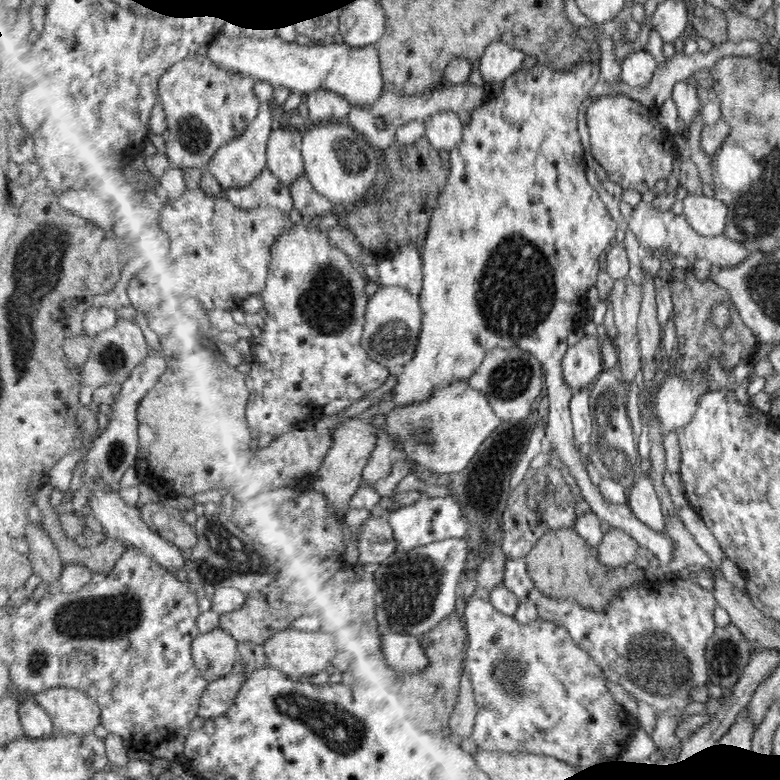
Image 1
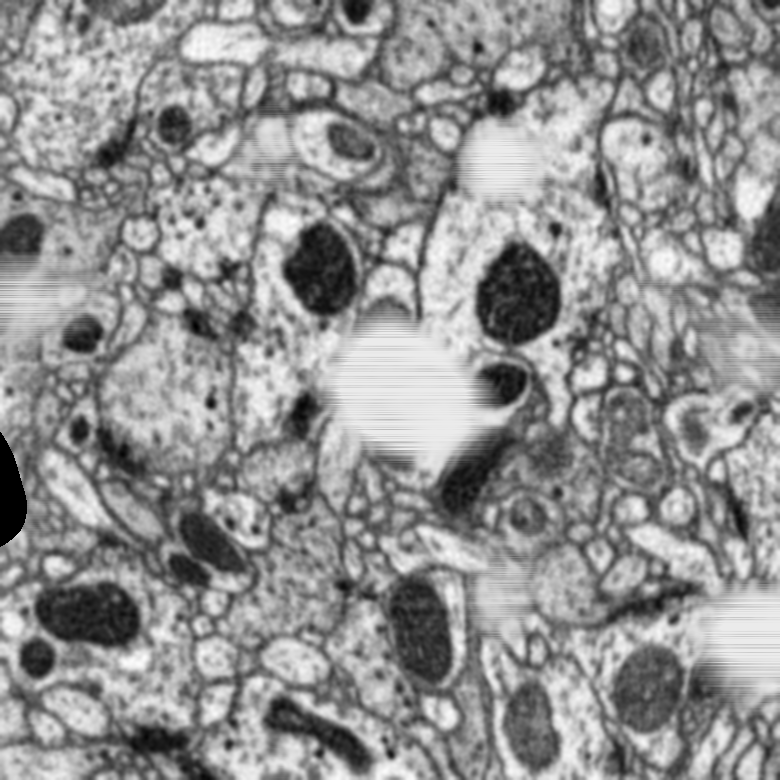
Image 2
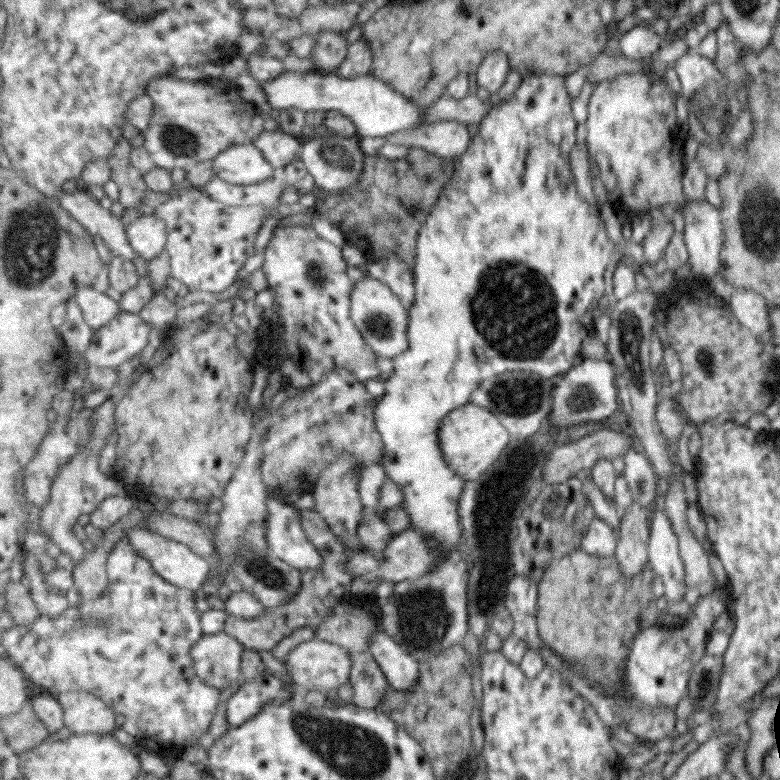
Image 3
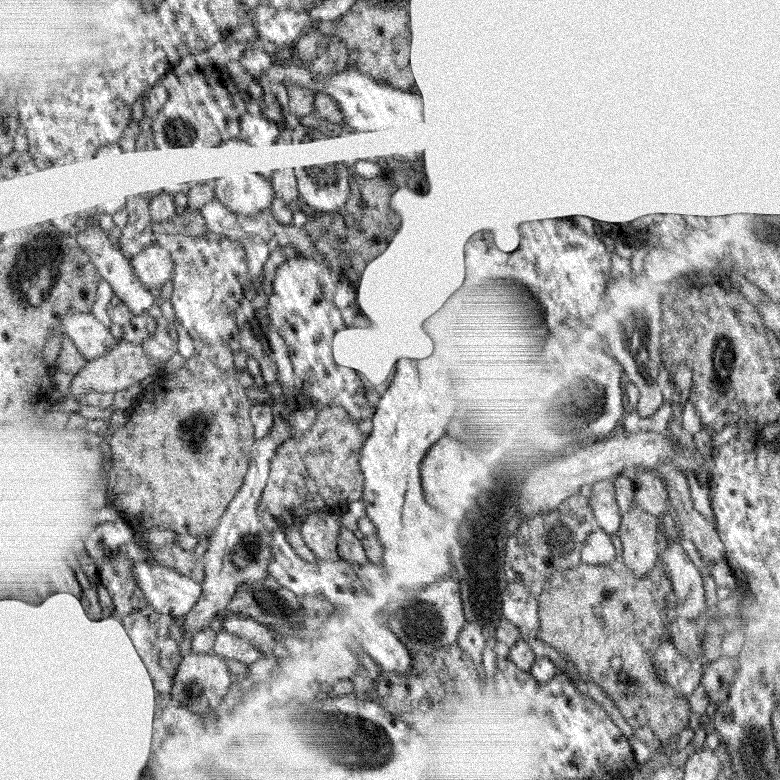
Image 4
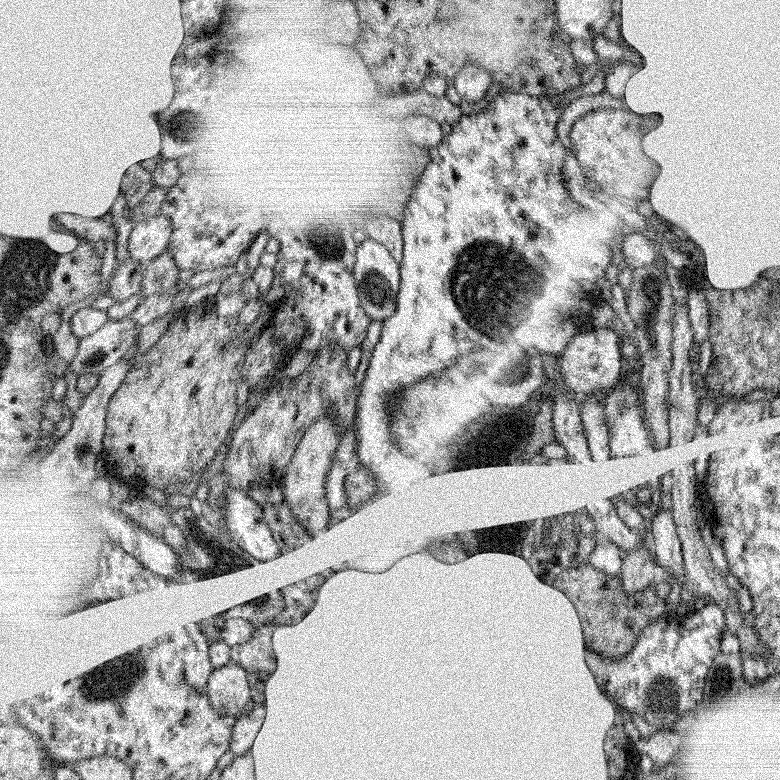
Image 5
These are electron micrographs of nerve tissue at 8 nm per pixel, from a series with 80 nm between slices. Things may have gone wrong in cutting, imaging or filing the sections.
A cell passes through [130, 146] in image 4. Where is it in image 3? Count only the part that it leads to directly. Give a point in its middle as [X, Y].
[131, 180]

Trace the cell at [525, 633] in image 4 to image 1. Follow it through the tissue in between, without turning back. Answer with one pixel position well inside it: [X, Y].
[652, 646]

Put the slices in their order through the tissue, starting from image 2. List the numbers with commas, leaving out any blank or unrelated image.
2, 1, 5, 3, 4

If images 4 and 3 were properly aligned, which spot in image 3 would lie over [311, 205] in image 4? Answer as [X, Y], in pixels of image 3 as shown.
[320, 185]

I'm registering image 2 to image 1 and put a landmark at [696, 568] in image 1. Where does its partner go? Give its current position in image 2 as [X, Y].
[716, 579]

